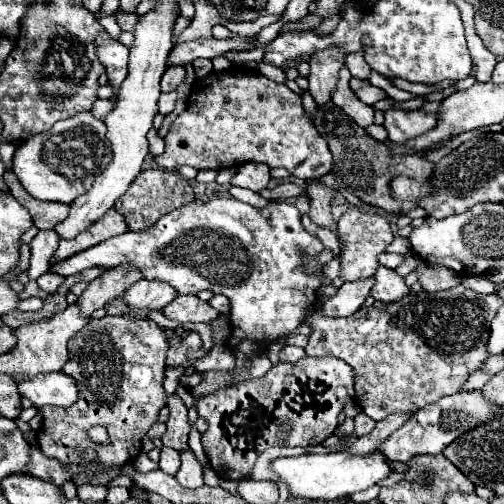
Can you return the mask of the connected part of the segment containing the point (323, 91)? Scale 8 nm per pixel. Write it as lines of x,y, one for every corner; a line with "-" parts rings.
331,47
323,53
317,53
315,57
309,59
311,73
309,73
309,93
313,95
317,105
325,105
331,101
331,93
337,87
339,81
339,71
343,67
345,55
339,53
339,49

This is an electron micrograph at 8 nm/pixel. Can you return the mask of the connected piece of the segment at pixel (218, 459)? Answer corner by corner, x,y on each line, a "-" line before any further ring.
305,357
305,361
293,365
275,365
273,371
277,377
241,381
195,403
199,417
209,425
201,435
201,443
211,469
221,479
247,479
257,457
273,445
309,447
323,443
337,427
341,405
353,399
351,367
335,357

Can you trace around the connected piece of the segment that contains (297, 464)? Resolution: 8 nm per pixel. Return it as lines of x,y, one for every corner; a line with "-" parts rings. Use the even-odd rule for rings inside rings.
337,451
337,453
323,453
323,455
307,453
301,457
277,459
277,461
273,461
273,469
281,477
281,481
285,481
289,485
291,495
303,497
303,499
333,501
333,499
341,499
345,495
351,495
355,491
369,489
371,485
385,479
391,473
389,463
391,461
379,451
373,451
365,457
355,457
351,453

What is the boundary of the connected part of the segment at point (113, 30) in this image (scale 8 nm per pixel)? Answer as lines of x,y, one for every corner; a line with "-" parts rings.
115,15
102,17
99,19
99,23
104,27
104,29
113,39
119,39
121,29
117,23

